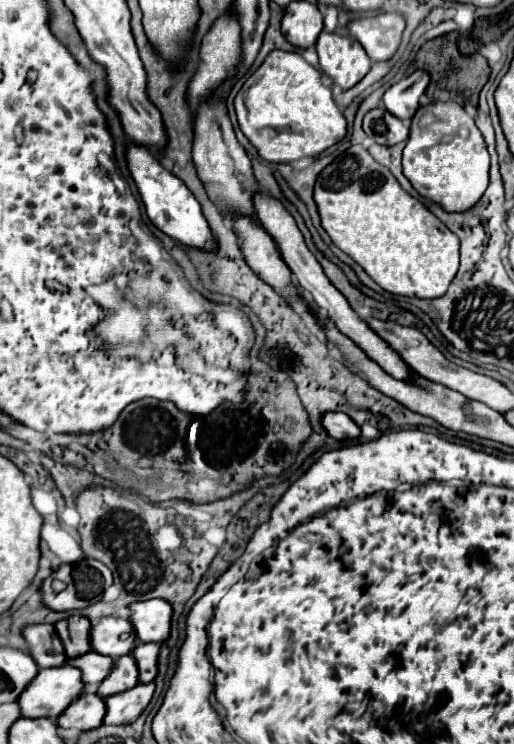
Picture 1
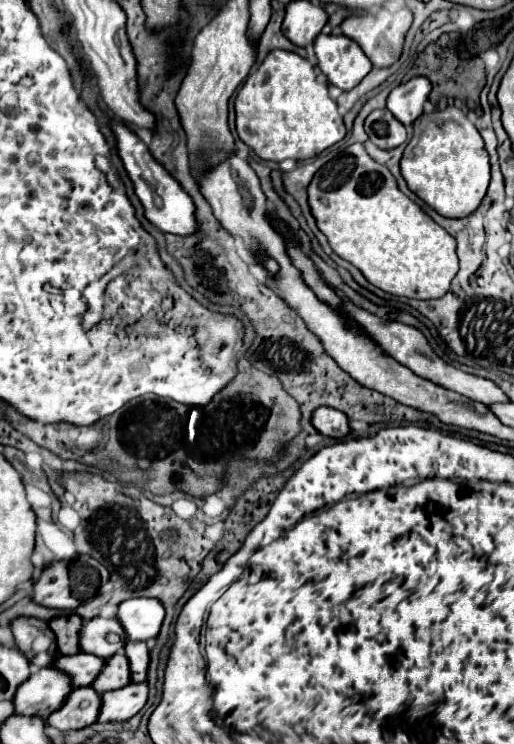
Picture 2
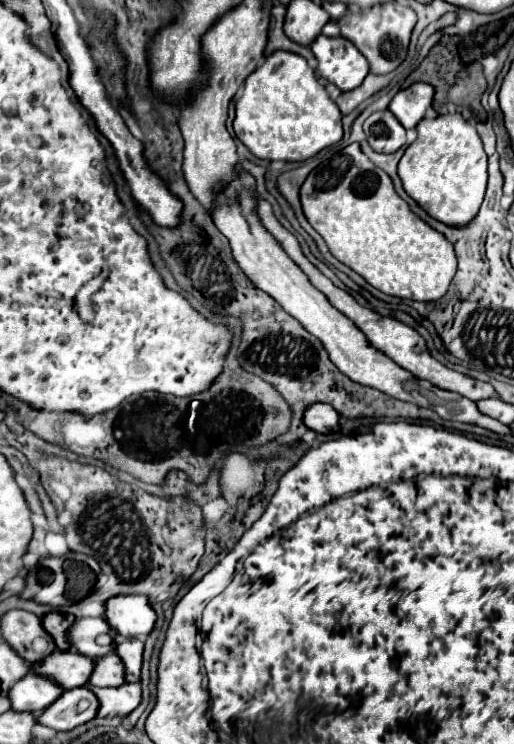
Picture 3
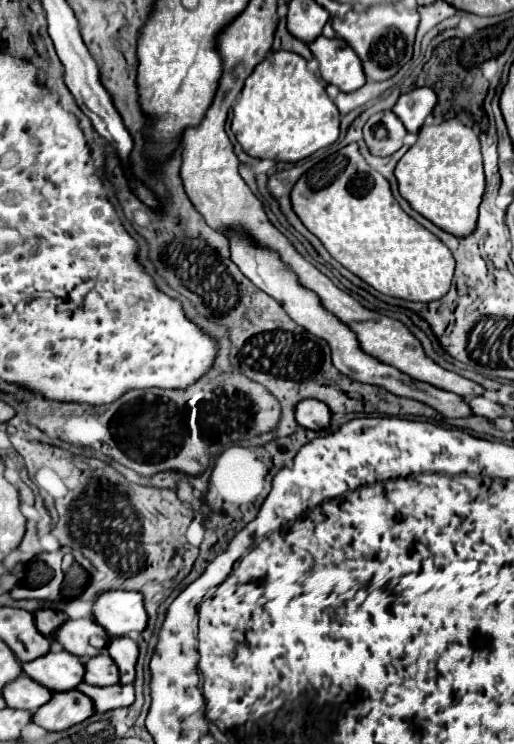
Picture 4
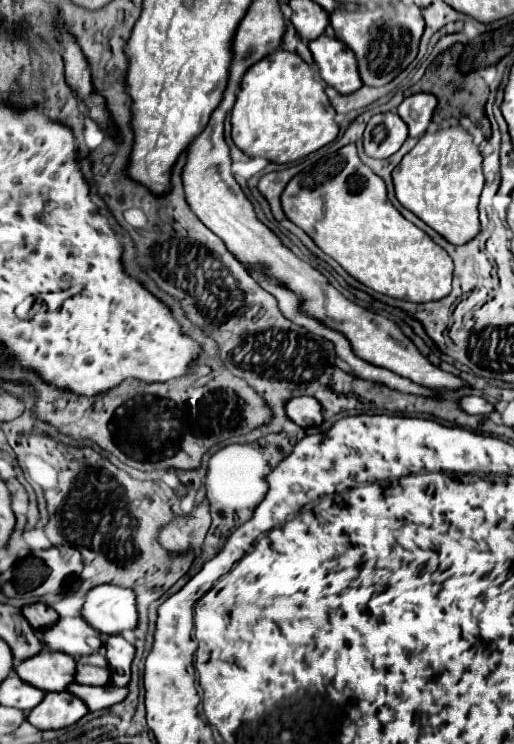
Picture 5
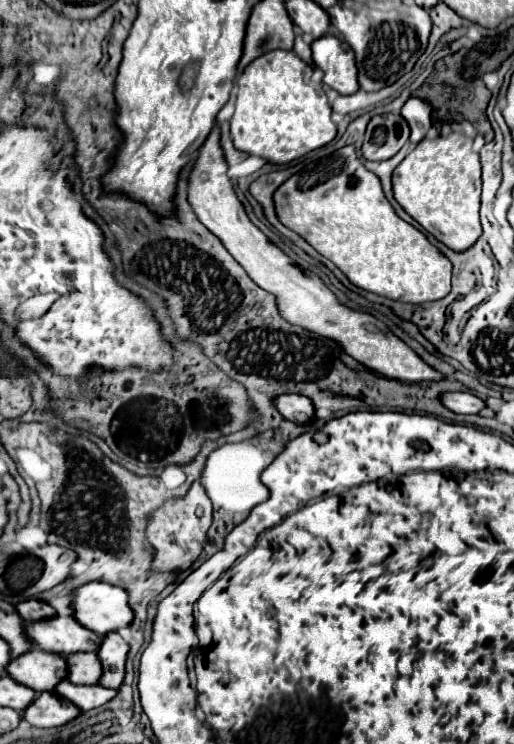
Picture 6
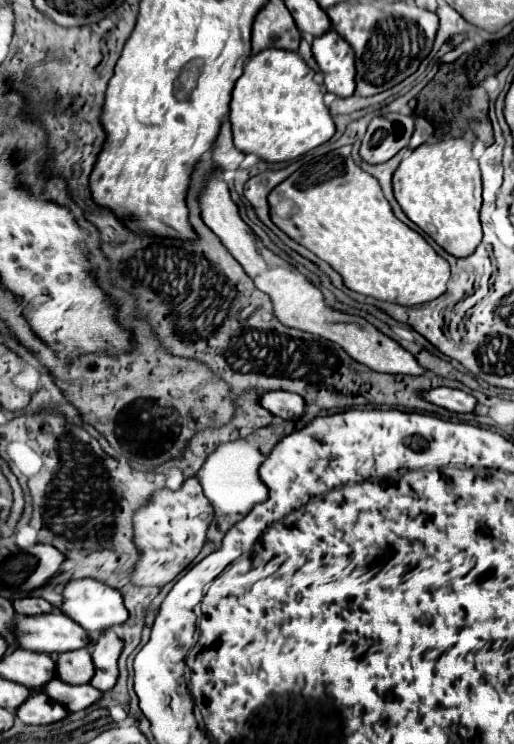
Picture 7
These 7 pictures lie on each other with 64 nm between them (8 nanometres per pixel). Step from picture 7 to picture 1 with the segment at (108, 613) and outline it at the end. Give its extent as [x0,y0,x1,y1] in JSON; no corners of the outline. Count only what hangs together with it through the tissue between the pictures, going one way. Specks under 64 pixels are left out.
[130,600,172,642]

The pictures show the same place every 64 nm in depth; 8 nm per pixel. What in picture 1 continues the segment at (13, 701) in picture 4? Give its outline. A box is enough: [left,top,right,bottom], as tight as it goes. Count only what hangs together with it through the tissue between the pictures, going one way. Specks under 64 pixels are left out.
[18,664,82,720]

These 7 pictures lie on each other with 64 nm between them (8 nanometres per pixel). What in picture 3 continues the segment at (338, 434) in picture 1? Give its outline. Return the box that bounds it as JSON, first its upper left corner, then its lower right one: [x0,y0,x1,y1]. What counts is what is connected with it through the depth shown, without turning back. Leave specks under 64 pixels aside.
[304,404,340,434]

